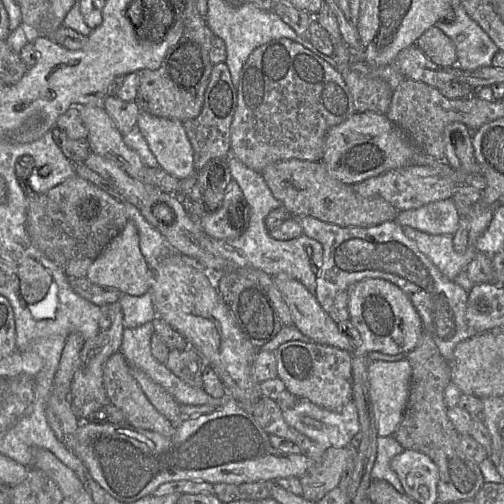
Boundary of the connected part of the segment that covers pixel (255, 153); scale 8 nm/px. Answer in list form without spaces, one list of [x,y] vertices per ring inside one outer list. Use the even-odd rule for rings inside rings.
[[[288,38],[274,39],[249,55],[240,72],[237,92],[237,107],[230,126],[231,154],[258,173],[266,166],[284,160],[321,162],[328,131],[357,112],[340,72]]]

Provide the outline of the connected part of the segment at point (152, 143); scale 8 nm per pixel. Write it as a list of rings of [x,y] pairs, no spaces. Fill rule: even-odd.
[[[140,111],[137,126],[159,168],[179,180],[196,174],[193,148],[180,121]]]

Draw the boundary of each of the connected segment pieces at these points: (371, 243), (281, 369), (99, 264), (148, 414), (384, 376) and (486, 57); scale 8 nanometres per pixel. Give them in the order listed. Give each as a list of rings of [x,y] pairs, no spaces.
[[[311,216],[296,217],[303,235],[323,246],[323,264],[317,275],[315,296],[322,308],[337,323],[349,320],[348,288],[365,278],[381,278],[400,287],[417,309],[423,328],[430,333],[441,355],[452,360],[455,347],[479,334],[465,318],[468,292],[448,279],[408,238],[396,221],[385,221],[369,227],[341,227]]]
[[[293,340],[282,344],[275,352],[278,377],[286,389],[298,398],[310,400],[312,403],[328,410],[341,410],[353,402],[352,360],[350,352],[316,344]]]
[[[127,221],[123,230],[90,265],[86,277],[95,285],[116,289],[121,294],[141,296],[150,292],[150,266],[140,250],[139,234],[133,222]]]
[[[121,352],[114,353],[107,360],[104,367],[103,383],[110,403],[123,412],[128,424],[157,432],[166,437],[172,437],[176,433],[176,426],[152,405],[142,391]]]
[[[408,359],[375,360],[368,364],[370,396],[377,410],[378,436],[392,436],[409,397],[412,367]]]
[[[459,2],[454,5],[454,11],[454,22],[438,21],[435,27],[454,42],[458,57],[457,66],[467,71],[491,66],[494,55],[500,51],[499,48]]]

